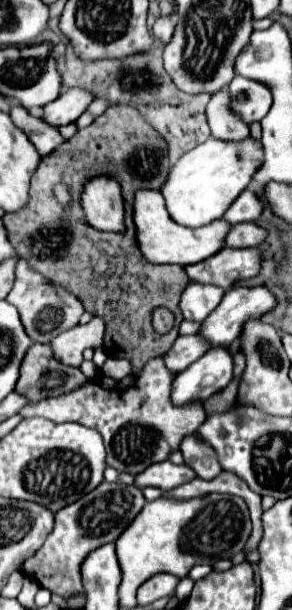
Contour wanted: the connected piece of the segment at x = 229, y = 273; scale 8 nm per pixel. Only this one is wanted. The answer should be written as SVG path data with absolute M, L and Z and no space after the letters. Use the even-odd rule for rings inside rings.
M223 248L217 254L187 266L191 282L215 284L229 290L237 280L253 278L259 274L261 254L255 248Z

